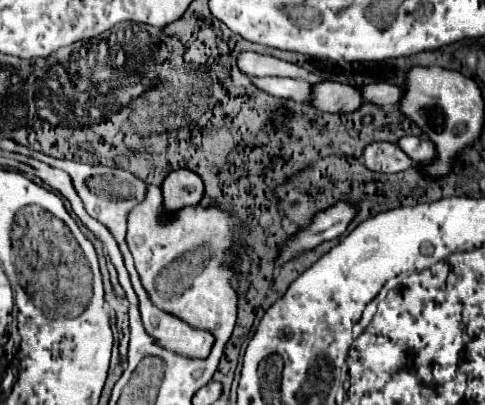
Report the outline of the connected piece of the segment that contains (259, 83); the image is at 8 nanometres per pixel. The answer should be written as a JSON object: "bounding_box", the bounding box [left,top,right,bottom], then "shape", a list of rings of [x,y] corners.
{"bounding_box":[251,77,309,103],"shape":[[[251,77],[251,83],[273,95],[273,97],[281,97],[281,99],[291,99],[291,101],[301,101],[301,103],[309,103],[309,83],[305,79],[291,79],[291,77]]]}

